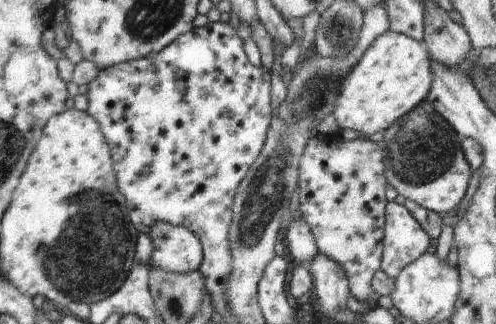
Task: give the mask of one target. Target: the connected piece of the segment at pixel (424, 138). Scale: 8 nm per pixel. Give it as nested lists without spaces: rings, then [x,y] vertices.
[[[424,99],[418,106],[415,106],[407,115],[393,122],[388,131],[384,132],[383,139],[378,142],[378,146],[383,150],[384,174],[388,187],[392,186],[399,194],[399,199],[408,199],[422,208],[429,211],[436,211],[441,216],[454,213],[460,201],[464,198],[468,188],[470,175],[470,165],[466,162],[465,154],[462,150],[461,137],[451,127],[446,119],[436,112],[436,109],[428,100]]]

